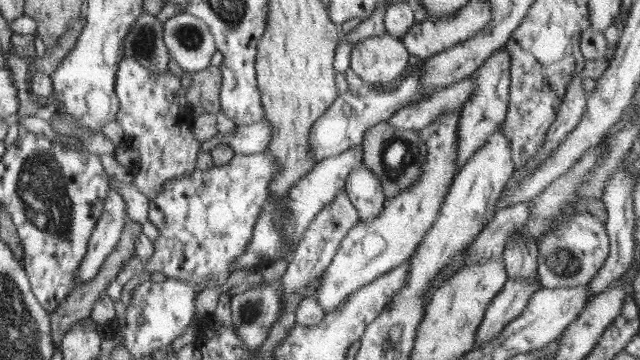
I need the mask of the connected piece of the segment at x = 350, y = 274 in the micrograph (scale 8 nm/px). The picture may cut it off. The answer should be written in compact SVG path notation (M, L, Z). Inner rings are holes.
M445 111L430 125L418 131L420 140L427 145L426 162L422 165L420 179L398 195L386 198L378 217L359 222L343 237L332 264L322 275L315 298L325 314L334 312L356 289L364 288L376 278L394 270L415 252L424 234L432 227L440 213L440 206L458 173L457 129L459 111Z

